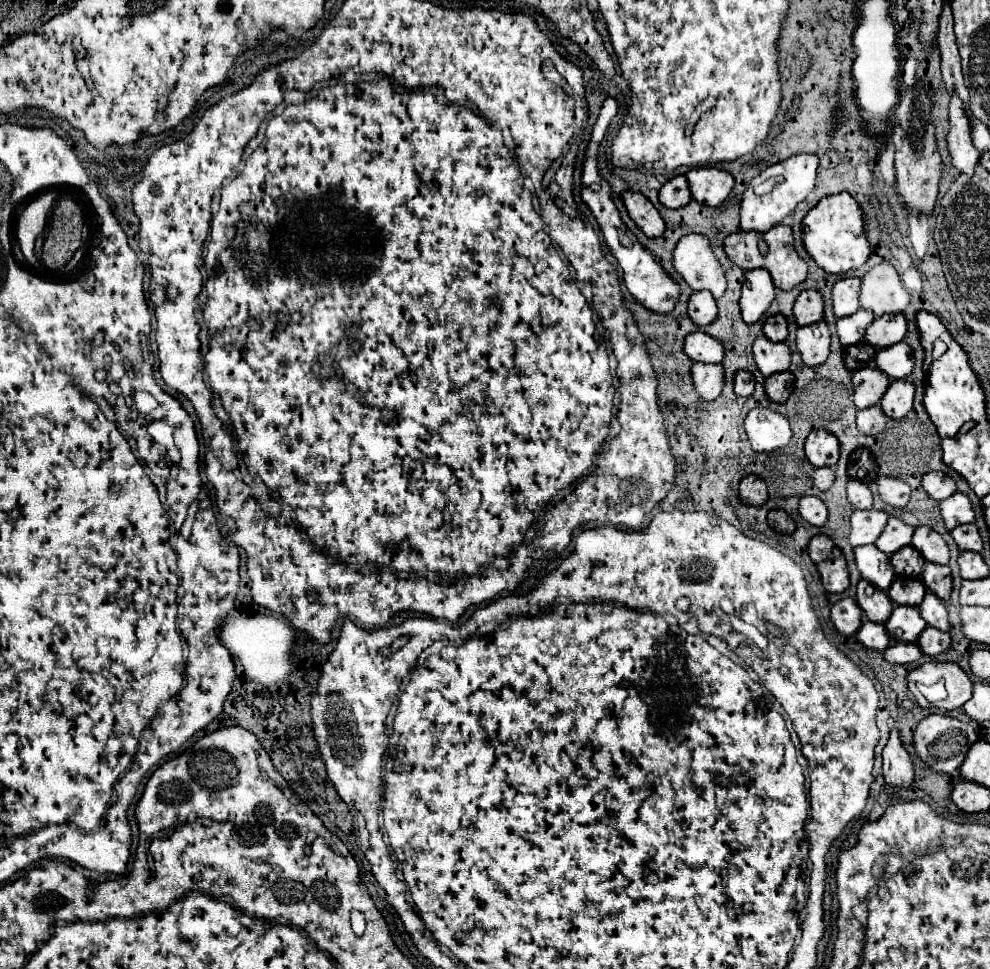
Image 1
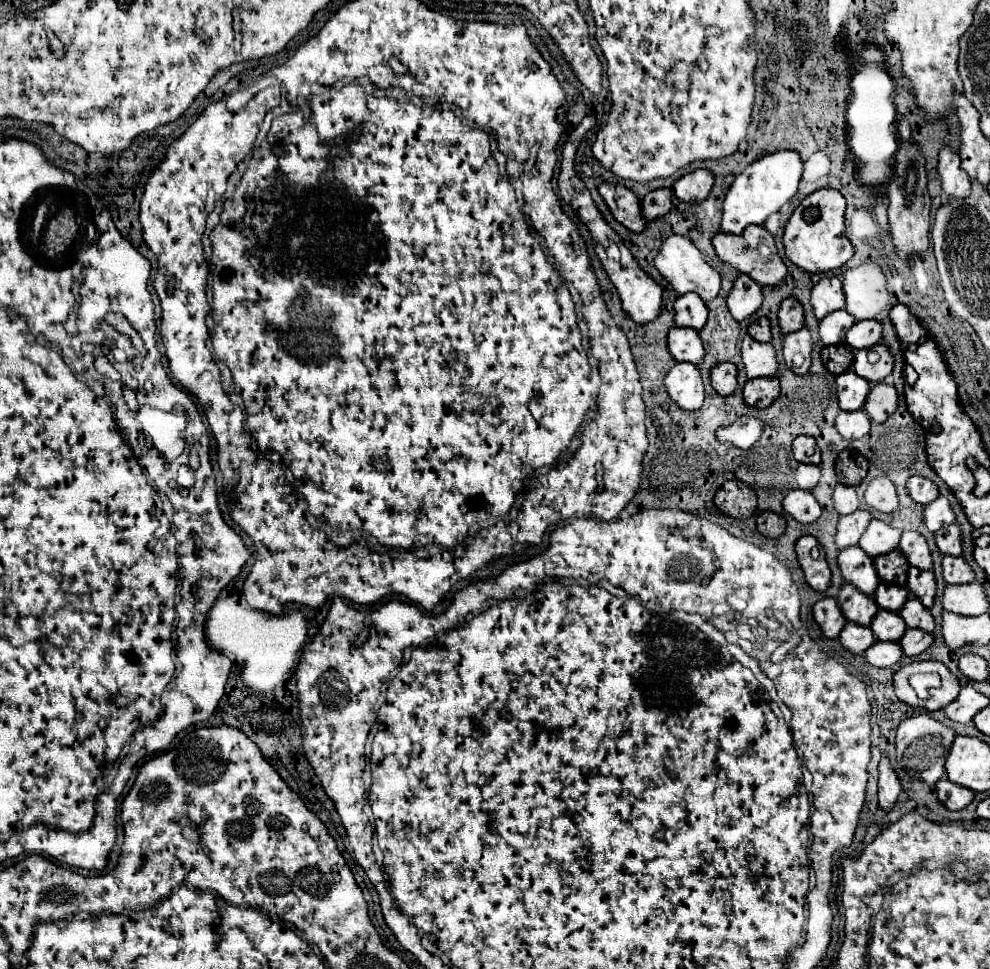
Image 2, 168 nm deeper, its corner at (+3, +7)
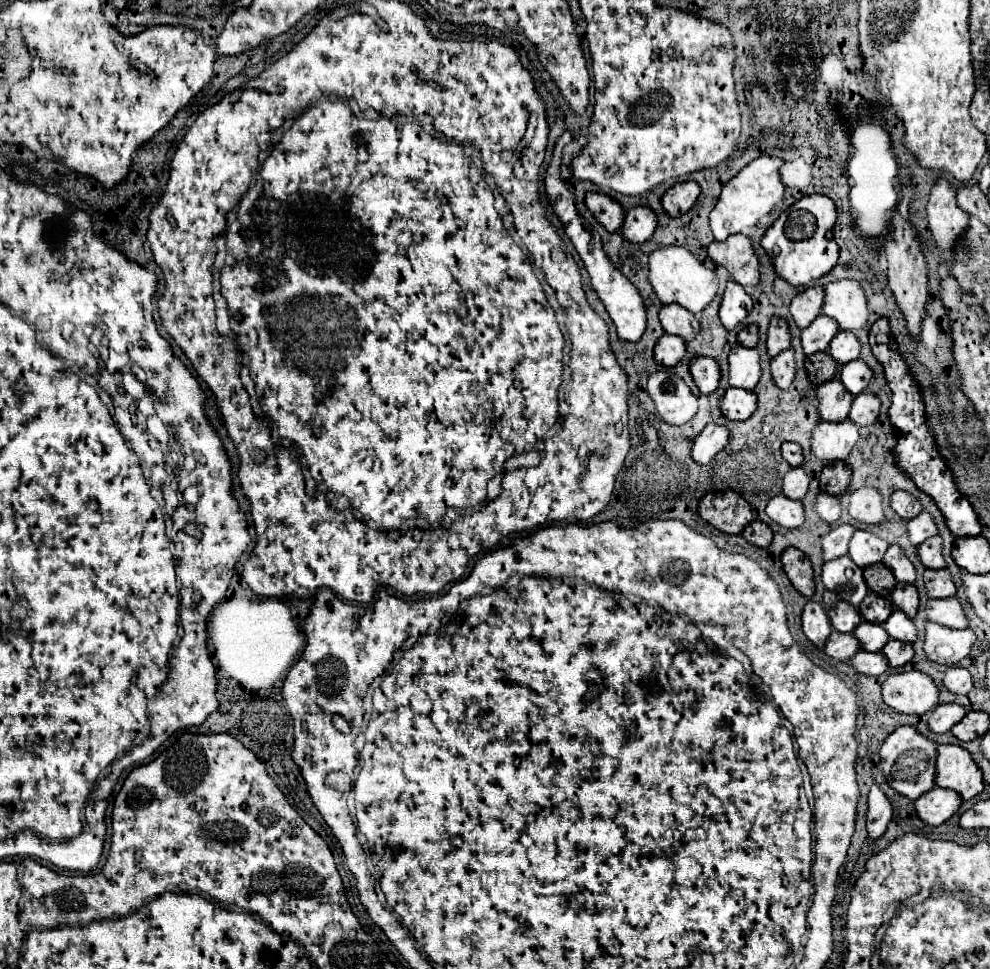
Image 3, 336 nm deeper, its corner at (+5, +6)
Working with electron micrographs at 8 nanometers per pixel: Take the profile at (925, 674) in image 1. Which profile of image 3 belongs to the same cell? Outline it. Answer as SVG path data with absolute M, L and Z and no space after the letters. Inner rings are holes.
M919 670L891 674L883 682L883 700L901 714L923 716L939 704L939 686Z

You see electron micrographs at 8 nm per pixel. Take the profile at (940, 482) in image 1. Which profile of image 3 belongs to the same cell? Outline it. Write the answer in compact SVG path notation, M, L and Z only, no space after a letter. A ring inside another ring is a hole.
M897 490L897 492L891 496L891 506L893 506L893 510L895 510L901 518L905 518L905 520L915 518L915 516L923 510L921 502L919 502L913 494L907 494L905 490Z

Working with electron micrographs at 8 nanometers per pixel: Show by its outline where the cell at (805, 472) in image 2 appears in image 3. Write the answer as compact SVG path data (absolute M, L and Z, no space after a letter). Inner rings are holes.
M791 468L783 478L783 494L793 500L801 500L807 494L809 476L803 468Z

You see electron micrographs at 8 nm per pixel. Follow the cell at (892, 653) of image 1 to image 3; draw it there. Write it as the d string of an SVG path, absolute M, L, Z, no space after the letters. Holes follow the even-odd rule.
M859 650L855 654L855 658L853 658L853 666L861 674L881 676L889 668L889 662L887 662L887 658L881 652L865 652L865 650Z

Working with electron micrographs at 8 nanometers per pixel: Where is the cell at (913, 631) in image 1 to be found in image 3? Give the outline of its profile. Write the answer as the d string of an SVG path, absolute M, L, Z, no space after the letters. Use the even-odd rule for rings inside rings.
M861 622L853 634L861 642L861 648L867 652L879 652L889 642L889 636L887 636L887 630L883 628L883 624Z

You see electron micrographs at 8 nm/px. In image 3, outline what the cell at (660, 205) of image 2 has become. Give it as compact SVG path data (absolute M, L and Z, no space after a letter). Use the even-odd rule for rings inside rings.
M649 206L629 208L623 222L623 238L629 242L645 242L657 226L657 214Z

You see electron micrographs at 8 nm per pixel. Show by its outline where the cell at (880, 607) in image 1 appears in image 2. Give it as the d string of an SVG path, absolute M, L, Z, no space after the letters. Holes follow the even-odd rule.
M845 583L839 591L839 597L837 597L837 603L845 615L847 621L853 621L857 625L863 625L863 627L869 627L875 613L879 611L873 597L867 597L863 595L859 589L855 589L853 585Z

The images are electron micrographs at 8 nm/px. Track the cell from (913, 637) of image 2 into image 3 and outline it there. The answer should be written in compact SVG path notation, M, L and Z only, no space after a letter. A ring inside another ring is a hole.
M889 640L887 646L883 648L883 654L887 656L889 666L899 668L899 666L905 666L905 664L915 656L915 650L913 650L913 644L911 644L911 642Z

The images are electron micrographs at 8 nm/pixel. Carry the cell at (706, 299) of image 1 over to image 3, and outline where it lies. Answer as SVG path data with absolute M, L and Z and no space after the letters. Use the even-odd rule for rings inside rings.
M679 304L663 306L659 312L659 318L667 334L675 334L685 342L695 338L695 334L699 332L699 320L695 318L695 314Z

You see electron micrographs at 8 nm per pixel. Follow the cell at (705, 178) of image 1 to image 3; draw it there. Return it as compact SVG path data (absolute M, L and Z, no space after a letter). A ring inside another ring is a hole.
M687 180L687 182L681 182L681 184L675 184L673 188L669 188L665 194L663 194L663 208L667 210L667 214L671 216L679 216L679 214L685 214L693 204L695 200L699 198L701 194L701 188L697 182L693 180Z

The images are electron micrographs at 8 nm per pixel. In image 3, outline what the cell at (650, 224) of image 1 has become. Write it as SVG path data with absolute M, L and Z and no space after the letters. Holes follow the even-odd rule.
M587 192L585 204L609 232L619 232L623 228L625 210L615 198L601 192Z

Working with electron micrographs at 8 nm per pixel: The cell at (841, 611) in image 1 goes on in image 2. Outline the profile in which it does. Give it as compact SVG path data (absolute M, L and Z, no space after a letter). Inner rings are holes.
M831 597L821 599L813 605L813 619L817 621L827 639L835 639L847 623L841 609L837 609L837 601Z

